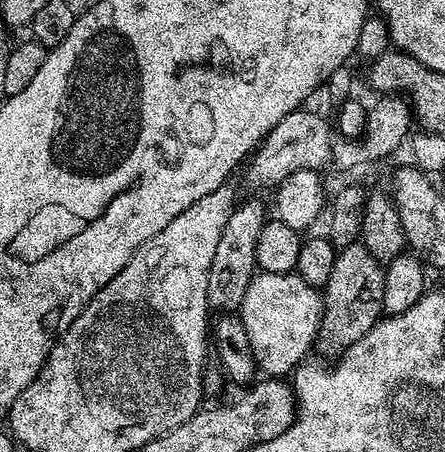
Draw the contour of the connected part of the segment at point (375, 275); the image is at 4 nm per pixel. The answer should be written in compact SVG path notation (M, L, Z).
M360 241L349 243L338 251L332 277L328 277L324 288L324 322L318 330L316 351L337 357L378 324L384 315L382 302L385 276L383 264L372 257L372 253L368 253Z

